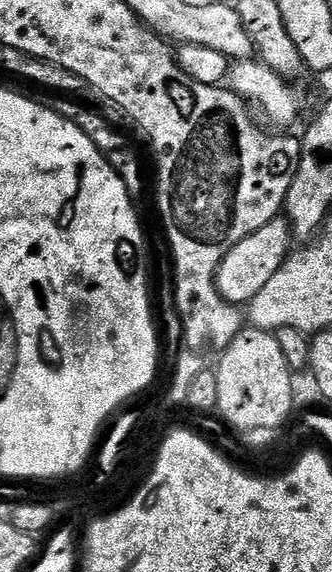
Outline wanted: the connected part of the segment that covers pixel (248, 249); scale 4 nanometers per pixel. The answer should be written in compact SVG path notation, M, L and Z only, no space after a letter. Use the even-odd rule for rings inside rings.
M284 217L274 218L262 225L262 229L242 237L242 241L238 241L238 245L234 245L234 249L222 257L222 265L218 265L216 288L220 296L233 305L251 303L254 297L258 297L258 293L262 293L263 287L270 282L270 277L282 269L293 250L292 243L294 244L292 229Z

